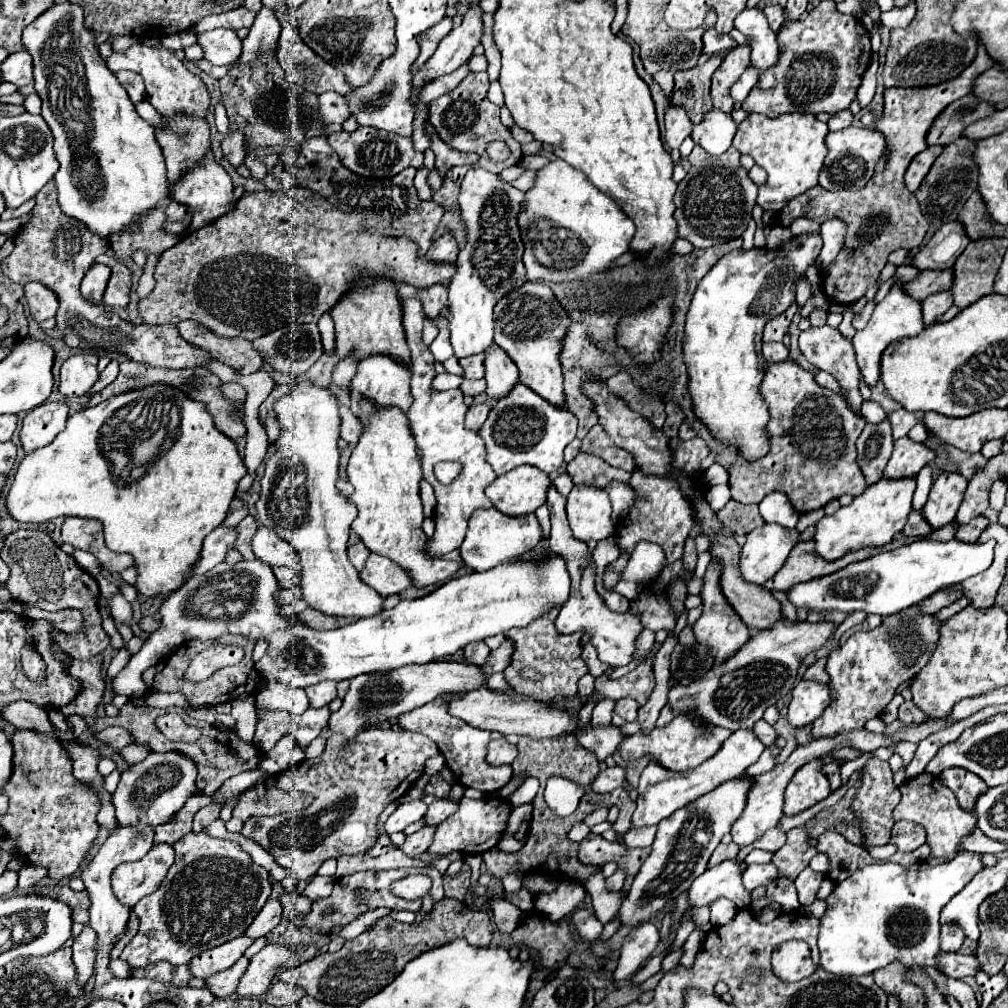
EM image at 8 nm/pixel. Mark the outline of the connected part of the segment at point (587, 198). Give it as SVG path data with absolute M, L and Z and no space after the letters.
M554 158L536 172L534 186L526 192L526 198L522 202L522 214L518 214L518 228L522 230L524 266L528 280L548 282L586 278L590 274L608 270L612 260L628 250L634 234L634 222L618 208L618 204L602 194L580 170L572 170L572 166L560 158Z

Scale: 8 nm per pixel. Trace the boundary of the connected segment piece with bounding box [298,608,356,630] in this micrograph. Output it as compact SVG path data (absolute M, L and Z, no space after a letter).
M306 608L298 620L302 620L302 624L310 626L312 630L328 630L328 628L338 628L338 626L350 624L350 620L356 620L356 618L334 618L334 616L324 616L324 614L320 614L318 610Z

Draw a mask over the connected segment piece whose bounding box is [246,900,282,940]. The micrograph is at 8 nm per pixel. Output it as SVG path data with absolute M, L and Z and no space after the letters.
M268 900L268 902L264 904L264 908L260 910L260 914L254 918L254 922L248 926L246 936L252 938L252 940L258 940L258 938L266 936L272 928L278 926L280 916L282 916L282 906L280 906L280 902L278 902L278 900Z

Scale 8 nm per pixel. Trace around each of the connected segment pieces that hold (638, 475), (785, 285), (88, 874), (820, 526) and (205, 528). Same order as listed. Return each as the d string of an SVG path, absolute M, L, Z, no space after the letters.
M634 472L630 478L630 486L638 490L638 502L630 508L630 514L620 522L622 528L618 528L618 544L620 550L626 552L628 556L636 548L638 542L654 542L662 546L666 554L664 566L680 560L684 556L684 542L688 538L690 528L694 526L694 512L690 508L690 502L682 496L678 488L678 478L660 478L660 476L644 476L642 472Z
M804 234L796 236L786 248L778 252L732 250L722 260L718 260L718 264L712 266L712 270L702 278L694 292L682 340L684 364L688 370L688 394L692 398L694 414L716 440L720 440L722 444L736 446L746 462L754 462L768 454L766 426L770 414L764 398L760 396L760 382L764 378L764 364L760 358L764 324L790 306L796 296L796 282L806 274L806 268L818 258L820 248L820 234Z
M120 828L114 834L108 836L108 840L102 844L102 848L96 852L96 856L86 864L86 868L80 872L80 878L86 886L86 892L90 896L90 926L98 932L98 958L96 958L96 984L104 984L108 980L112 980L112 974L108 972L108 960L110 960L110 950L112 950L112 940L124 930L130 908L122 906L118 902L118 898L112 892L110 886L110 874L116 866L120 866L122 862L136 862L142 860L144 854L152 848L152 838L154 832L148 828L142 836L136 838L136 832L130 828Z
M914 478L904 480L878 480L876 484L868 486L860 496L854 498L852 504L842 506L836 514L824 516L816 524L816 554L824 560L838 560L844 554L862 550L866 546L884 546L888 544L896 534L902 532L908 514L912 512L912 494L916 490Z
M156 384L156 386L148 386L142 390L132 390L128 394L118 394L114 398L110 398L108 402L102 402L94 408L84 408L80 412L76 412L74 416L68 418L66 428L54 438L52 444L38 448L30 454L24 456L24 460L20 462L14 482L10 486L10 492L6 494L6 510L10 514L10 518L18 520L18 522L28 522L28 524L42 524L46 520L54 520L58 516L80 516L80 518L96 518L102 522L104 526L104 540L106 546L114 552L126 552L132 554L134 558L134 568L138 572L138 578L134 582L134 588L138 594L150 598L150 596L166 596L174 590L178 590L178 586L182 586L182 582L186 582L186 570L190 570L190 566L194 566L194 562L198 562L198 554L202 550L202 540L206 538L206 534L210 534L218 524L224 522L226 514L228 514L228 506L234 498L234 492L238 488L240 478L246 474L246 466L236 450L236 444L222 436L216 428L214 428L214 420L210 418L210 414L206 412L206 408L202 406L202 402L194 402L188 396L184 396L180 390L164 386L164 384Z

